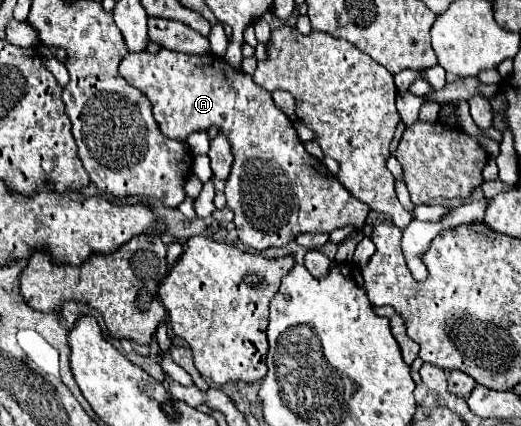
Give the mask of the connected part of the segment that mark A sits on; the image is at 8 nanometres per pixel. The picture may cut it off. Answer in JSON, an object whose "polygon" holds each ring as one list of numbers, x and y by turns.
{"polygon":[[161,49,157,53,139,51,127,53,123,57,123,61,119,63,119,73,129,85,147,95,153,105,155,121,159,123,159,129,161,133,165,133,165,137,185,141,191,133,207,131,209,127,217,127,221,133,225,133,233,151,233,167,225,181,227,207,235,213,239,239,249,249,263,251,267,247,283,247,299,233,331,233,333,229,347,225,357,229,363,227,369,207,357,201,345,187,341,187,341,183,327,171,327,167,319,159,311,157,305,151,291,119,281,109,277,109,271,93,261,89,251,75,227,65,223,57,215,53,189,55,169,49]]}

